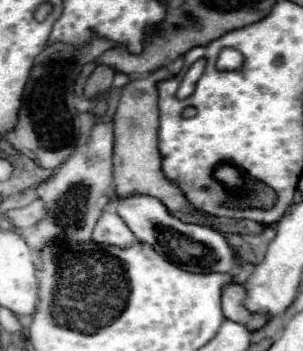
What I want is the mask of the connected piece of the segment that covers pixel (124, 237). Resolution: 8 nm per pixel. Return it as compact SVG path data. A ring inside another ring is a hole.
M103 212L103 216L99 218L99 222L93 230L93 242L129 248L129 246L137 244L137 238L133 240L133 232L125 226L125 222L117 214Z

